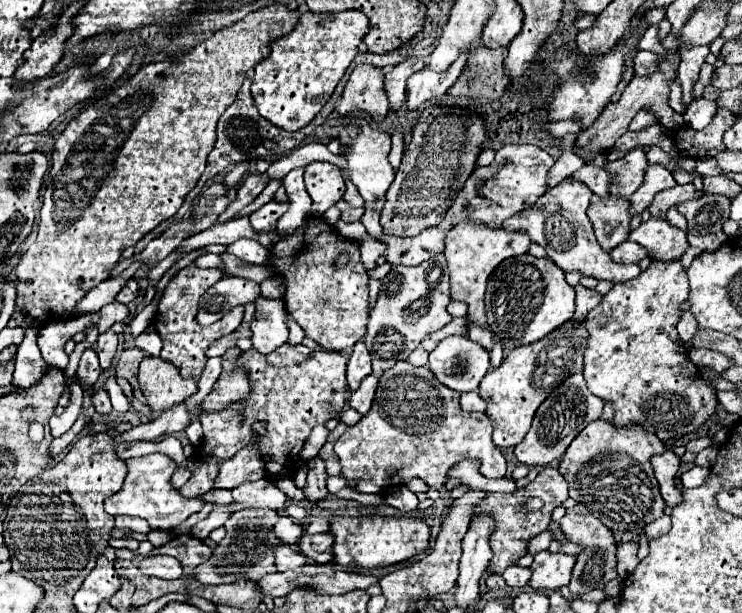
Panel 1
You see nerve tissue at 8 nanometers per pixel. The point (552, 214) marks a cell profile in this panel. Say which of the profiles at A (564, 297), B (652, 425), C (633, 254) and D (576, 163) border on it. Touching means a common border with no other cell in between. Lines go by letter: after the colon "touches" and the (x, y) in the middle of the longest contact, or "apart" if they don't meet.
A: touches (555, 263)
B: touches (628, 280)
C: touches (625, 263)
D: touches (560, 181)

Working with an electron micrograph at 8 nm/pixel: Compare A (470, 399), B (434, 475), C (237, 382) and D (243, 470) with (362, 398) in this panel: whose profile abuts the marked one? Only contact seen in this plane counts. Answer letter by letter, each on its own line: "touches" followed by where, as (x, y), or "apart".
A: apart
B: touches (374, 396)
C: apart
D: apart

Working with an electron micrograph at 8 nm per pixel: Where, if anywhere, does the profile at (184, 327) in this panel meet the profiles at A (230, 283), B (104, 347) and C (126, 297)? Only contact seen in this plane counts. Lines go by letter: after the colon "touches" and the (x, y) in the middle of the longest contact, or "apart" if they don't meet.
A: touches (220, 319)
B: apart
C: apart

